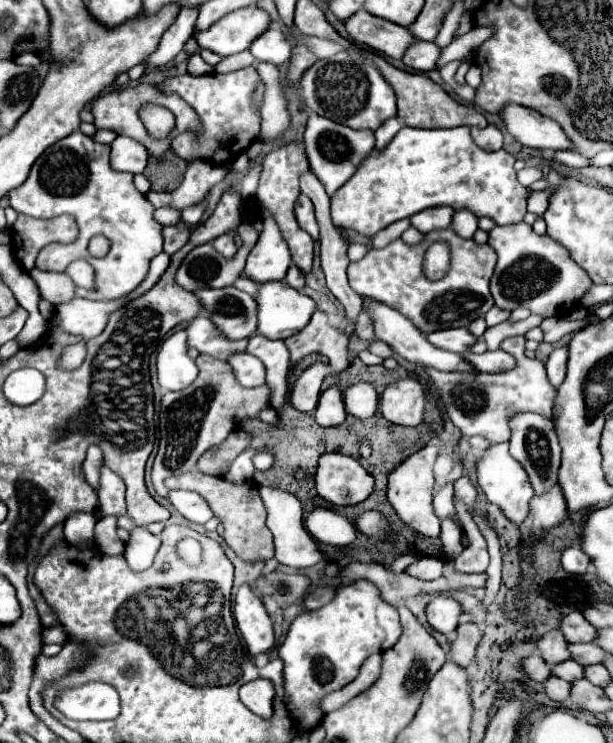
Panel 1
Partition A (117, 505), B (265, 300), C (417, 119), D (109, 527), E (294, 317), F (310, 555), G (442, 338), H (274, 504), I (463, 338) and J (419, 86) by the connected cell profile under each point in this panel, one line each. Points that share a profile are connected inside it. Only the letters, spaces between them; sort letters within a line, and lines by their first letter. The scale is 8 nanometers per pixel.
A
B E
C J
D
F H
G I

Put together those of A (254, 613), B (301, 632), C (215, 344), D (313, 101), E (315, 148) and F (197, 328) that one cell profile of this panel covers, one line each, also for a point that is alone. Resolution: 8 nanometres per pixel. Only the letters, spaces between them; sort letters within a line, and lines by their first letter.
A
B
C F
D
E

